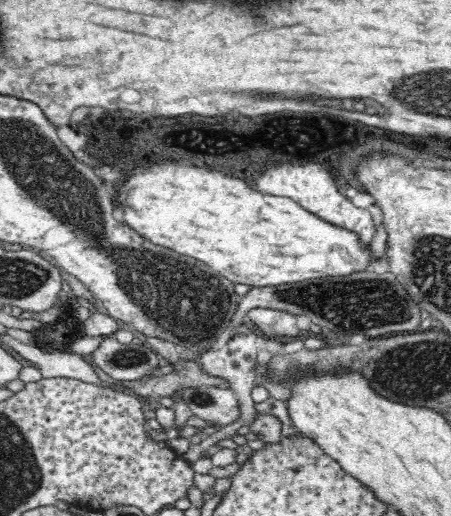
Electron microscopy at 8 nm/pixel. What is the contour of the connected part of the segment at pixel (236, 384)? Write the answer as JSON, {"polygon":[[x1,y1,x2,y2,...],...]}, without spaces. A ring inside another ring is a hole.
{"polygon":[[254,331,249,333,239,333,232,335,230,339,219,349,210,347,202,351,200,360,201,366,206,374,214,377,220,377,226,379,230,382,229,387,235,392,238,400,238,409,240,410,240,415,236,417,236,421,233,423,228,423,228,425,220,425,217,427,217,430,214,431,213,435,203,436,203,440,198,445,192,446,185,454,182,455,184,459,190,461,190,463,198,461,198,455,208,449,212,445,215,445,217,442,222,441,223,439,232,438,238,429,242,425,250,425,260,414,256,410,256,403,252,400,251,391,255,387,257,381,257,370,254,368,254,365,257,363,257,349,255,349,255,341,258,335]]}

